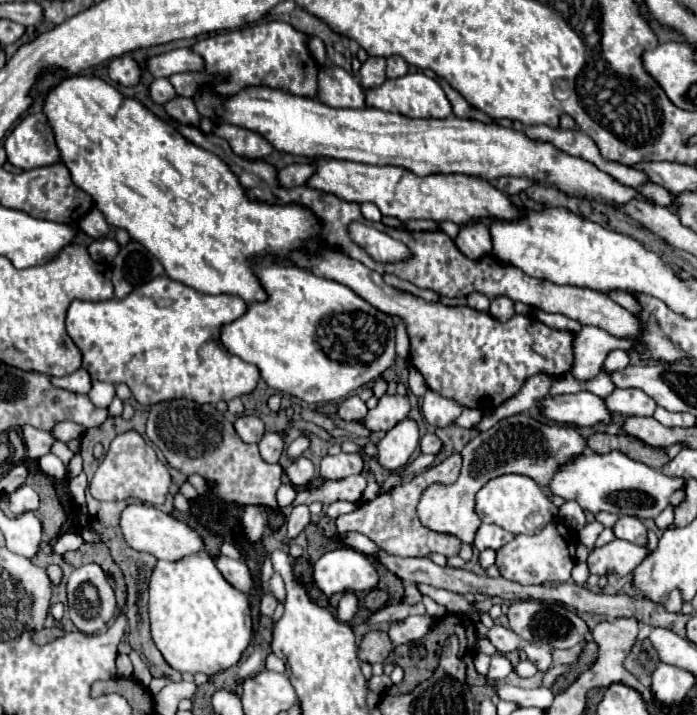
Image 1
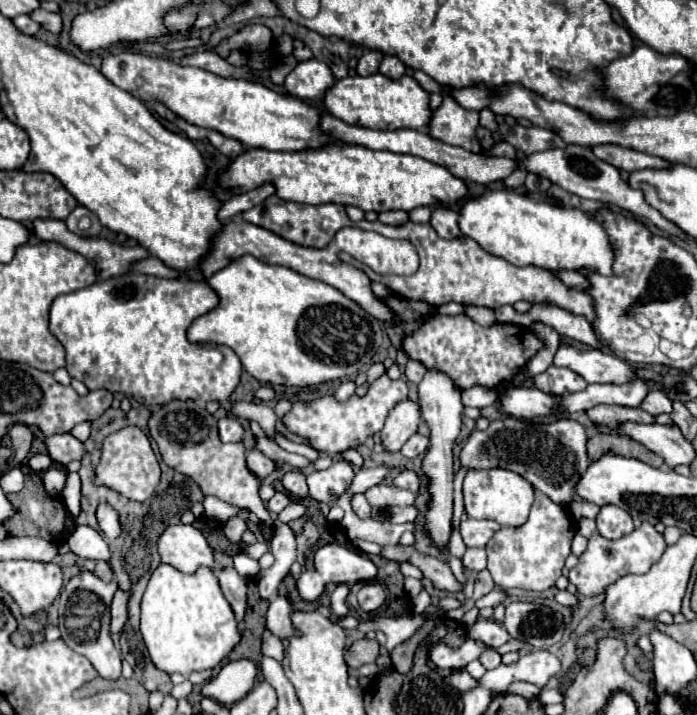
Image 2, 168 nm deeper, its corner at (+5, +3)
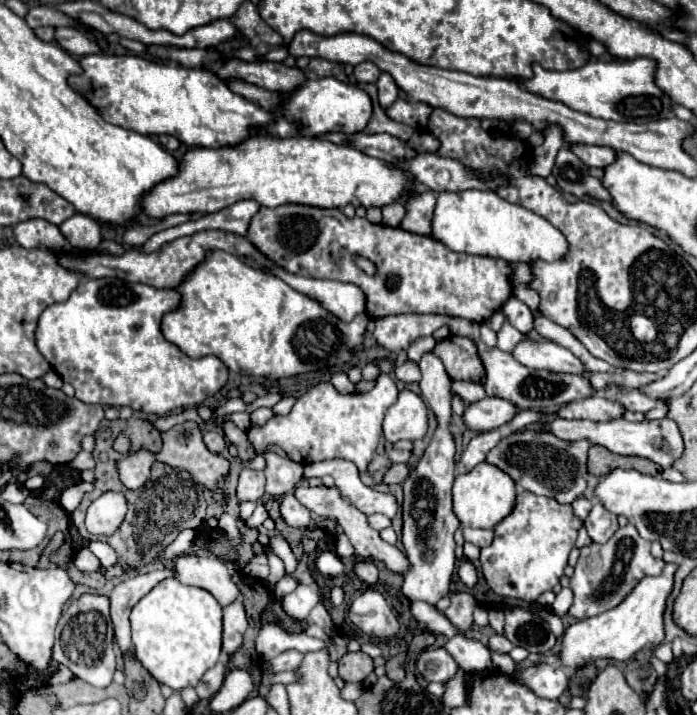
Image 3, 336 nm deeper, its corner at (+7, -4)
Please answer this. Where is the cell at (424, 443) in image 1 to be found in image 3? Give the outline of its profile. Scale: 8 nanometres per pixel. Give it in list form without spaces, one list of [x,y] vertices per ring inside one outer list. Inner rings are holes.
[[[385,442],[385,452],[387,452],[389,460],[395,462],[395,464],[397,464],[397,462],[407,462],[409,456],[411,456],[411,452],[407,452],[407,450],[395,450],[391,442]]]

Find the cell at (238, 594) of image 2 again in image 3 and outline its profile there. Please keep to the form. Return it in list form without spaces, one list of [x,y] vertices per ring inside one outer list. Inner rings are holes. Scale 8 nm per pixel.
[[[237,600],[233,606],[223,608],[223,654],[231,656],[241,648],[243,634],[247,630],[247,616],[243,610],[243,602]]]

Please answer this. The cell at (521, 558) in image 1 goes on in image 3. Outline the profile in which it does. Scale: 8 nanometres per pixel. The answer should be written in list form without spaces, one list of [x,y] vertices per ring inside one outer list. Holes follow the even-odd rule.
[[[519,490],[511,514],[505,516],[495,526],[493,544],[481,549],[481,571],[489,588],[502,598],[517,598],[527,602],[535,602],[539,594],[553,590],[553,586],[557,586],[563,576],[569,552],[575,546],[581,526],[583,526],[583,520],[573,514],[571,504],[559,504],[555,498],[537,496],[533,492]]]

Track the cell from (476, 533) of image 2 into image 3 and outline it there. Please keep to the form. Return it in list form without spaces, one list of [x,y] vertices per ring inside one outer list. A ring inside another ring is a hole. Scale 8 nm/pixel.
[[[463,528],[463,536],[467,542],[485,548],[493,542],[493,530],[477,530],[477,528]]]

